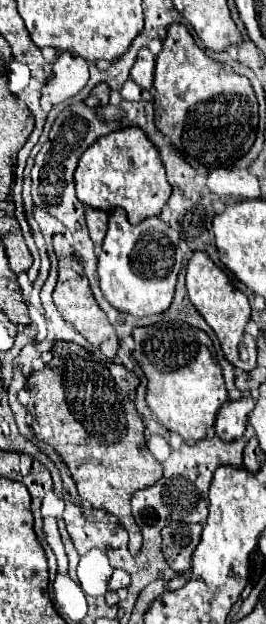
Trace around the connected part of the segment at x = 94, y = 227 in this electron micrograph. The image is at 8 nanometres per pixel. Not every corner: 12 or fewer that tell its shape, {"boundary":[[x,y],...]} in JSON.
{"boundary":[[88,207],[86,221],[96,247],[104,241],[108,213]]}

